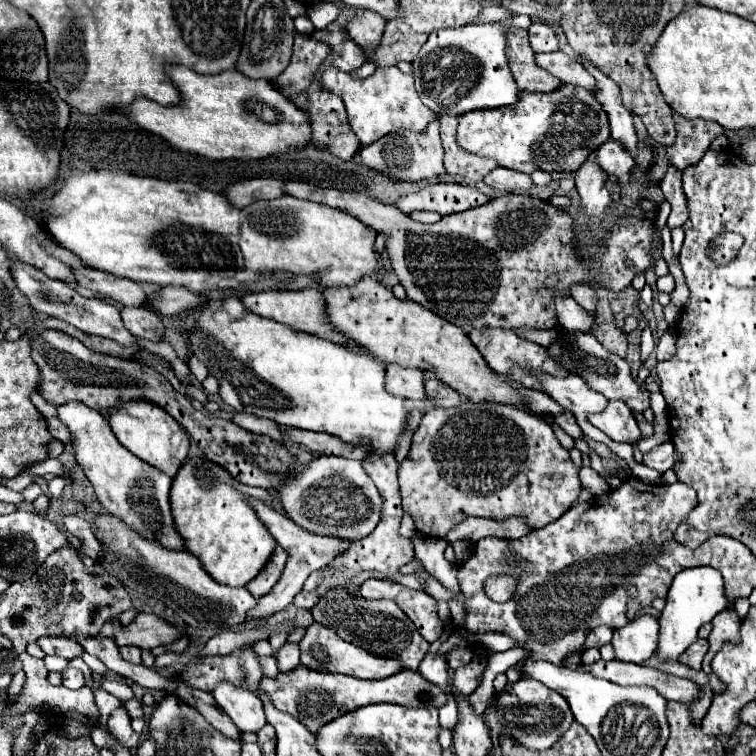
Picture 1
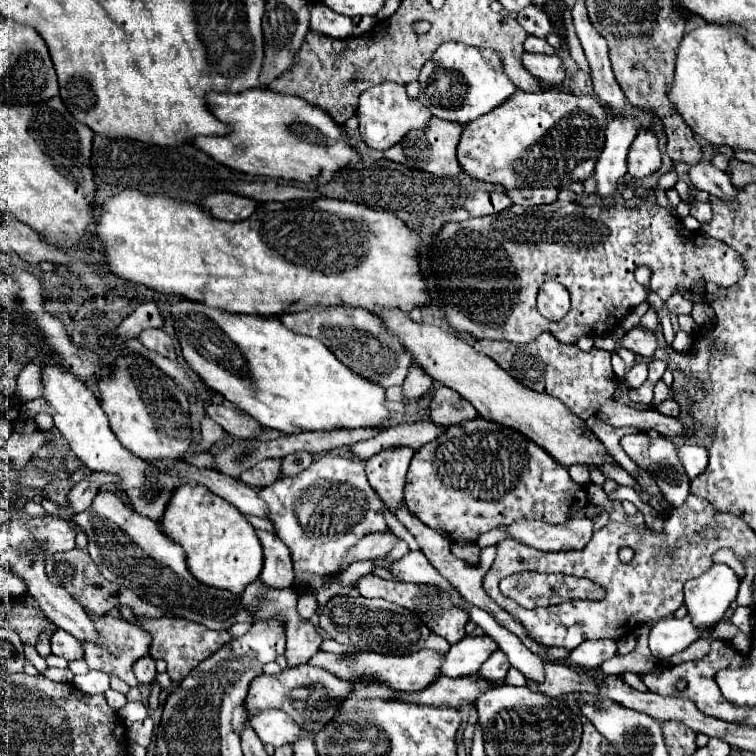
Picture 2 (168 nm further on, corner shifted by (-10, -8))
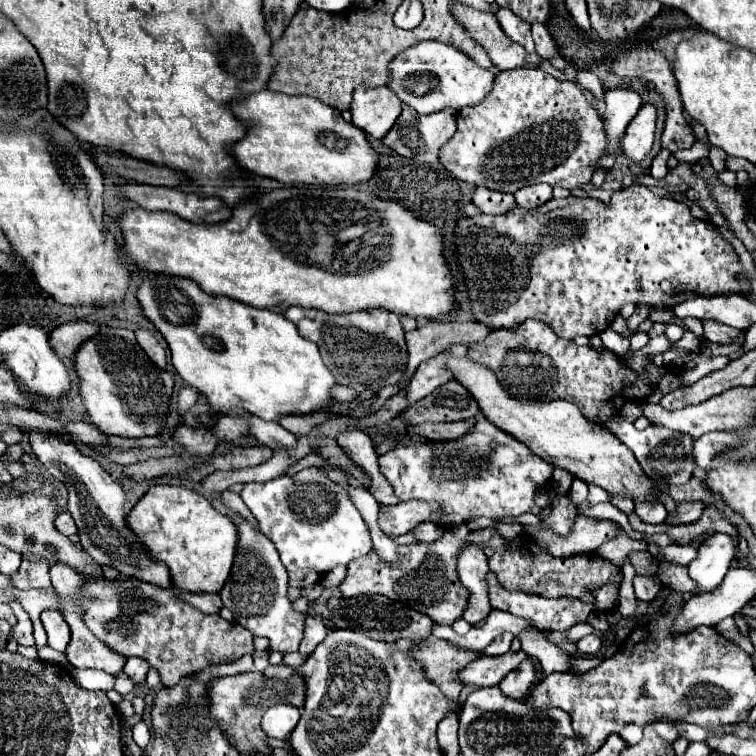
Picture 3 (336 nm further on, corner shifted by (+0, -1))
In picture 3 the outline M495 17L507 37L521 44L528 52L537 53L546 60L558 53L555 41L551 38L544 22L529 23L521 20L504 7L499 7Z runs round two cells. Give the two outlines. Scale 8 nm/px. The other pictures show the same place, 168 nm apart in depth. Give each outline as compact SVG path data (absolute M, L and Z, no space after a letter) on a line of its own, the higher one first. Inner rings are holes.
M499 7L495 15L499 25L508 38L521 44L530 53L536 53L536 48L531 32L531 23L521 20L515 13L504 7Z
M544 22L531 23L531 32L534 43L536 43L536 53L548 60L558 53L555 41L551 38Z

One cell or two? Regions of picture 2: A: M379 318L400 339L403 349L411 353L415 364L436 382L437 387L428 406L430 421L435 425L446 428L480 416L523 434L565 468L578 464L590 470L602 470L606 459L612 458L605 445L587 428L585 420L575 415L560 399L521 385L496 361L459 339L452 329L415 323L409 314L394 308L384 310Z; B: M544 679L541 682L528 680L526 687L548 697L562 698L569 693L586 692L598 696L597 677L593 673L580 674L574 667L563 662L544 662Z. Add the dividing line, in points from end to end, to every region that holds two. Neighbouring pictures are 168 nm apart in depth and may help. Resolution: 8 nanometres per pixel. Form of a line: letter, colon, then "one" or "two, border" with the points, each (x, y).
A: two, border (437, 385), (446, 385), (456, 390), (472, 404), (479, 415)
B: one

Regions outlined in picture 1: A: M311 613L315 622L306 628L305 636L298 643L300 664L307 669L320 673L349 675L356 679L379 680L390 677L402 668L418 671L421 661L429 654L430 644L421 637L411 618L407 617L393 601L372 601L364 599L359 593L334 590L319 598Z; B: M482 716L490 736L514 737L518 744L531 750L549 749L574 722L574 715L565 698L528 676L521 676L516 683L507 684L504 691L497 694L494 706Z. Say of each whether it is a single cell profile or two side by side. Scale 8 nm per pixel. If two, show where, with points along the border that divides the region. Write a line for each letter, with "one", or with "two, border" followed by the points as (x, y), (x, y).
A: two, border (315, 622), (327, 626), (338, 636), (364, 650), (393, 657), (401, 668)
B: one

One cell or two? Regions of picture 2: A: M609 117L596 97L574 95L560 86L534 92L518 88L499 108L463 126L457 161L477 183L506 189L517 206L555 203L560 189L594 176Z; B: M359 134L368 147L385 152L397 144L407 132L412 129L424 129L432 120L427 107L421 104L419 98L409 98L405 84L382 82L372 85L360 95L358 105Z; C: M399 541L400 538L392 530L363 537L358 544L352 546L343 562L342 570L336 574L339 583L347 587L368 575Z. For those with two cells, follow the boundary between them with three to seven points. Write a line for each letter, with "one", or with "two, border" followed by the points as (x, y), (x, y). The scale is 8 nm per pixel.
A: two, border (506, 190), (544, 186), (555, 187), (558, 190)
B: one
C: two, border (380, 559), (374, 557), (354, 561), (342, 569)

